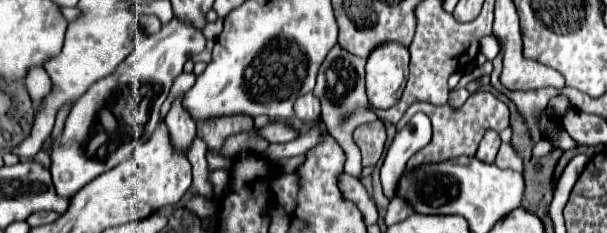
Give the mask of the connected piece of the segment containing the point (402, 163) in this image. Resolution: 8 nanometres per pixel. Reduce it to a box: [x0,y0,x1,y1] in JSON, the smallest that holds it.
[380,112,432,200]

